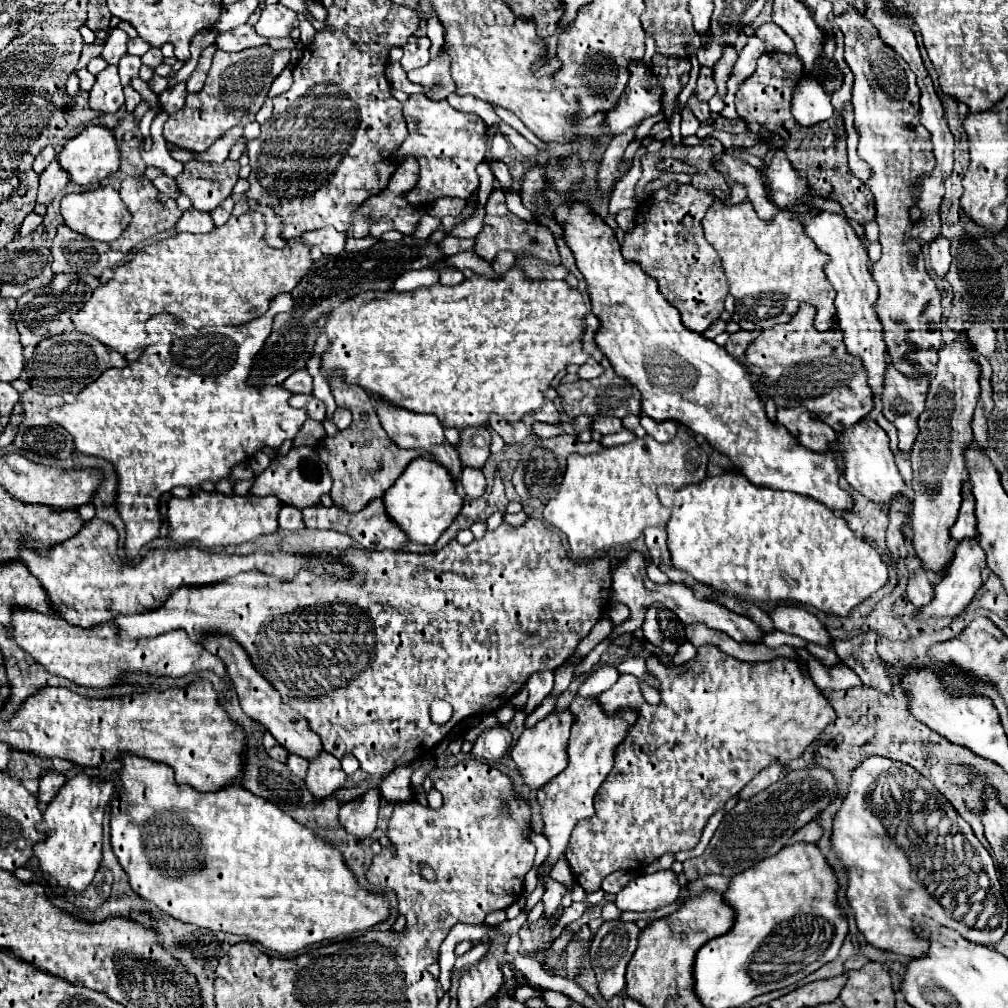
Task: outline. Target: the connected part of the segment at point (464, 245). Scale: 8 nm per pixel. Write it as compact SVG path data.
M445 236L443 242L437 244L437 248L445 254L445 256L453 256L457 252L465 252L473 248L473 240L461 240L461 238L453 238L453 236Z

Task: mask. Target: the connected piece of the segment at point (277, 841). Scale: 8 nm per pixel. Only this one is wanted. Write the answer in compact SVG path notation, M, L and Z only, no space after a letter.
M119 756L119 762L121 762L121 770L119 770L121 790L119 790L119 798L115 798L111 804L111 848L113 848L113 854L117 856L121 868L127 874L131 890L141 898L151 900L157 908L171 914L173 918L177 918L181 922L195 924L199 928L247 936L249 940L261 942L267 950L273 950L277 954L287 954L287 952L291 954L291 952L303 950L303 948L323 942L323 940L335 942L335 940L341 940L353 932L363 932L389 916L389 902L385 898L379 898L379 896L367 892L365 888L361 888L355 882L355 876L345 866L339 850L335 850L325 840L317 838L309 828L295 822L291 816L281 812L275 804L267 802L265 798L255 796L253 792L249 792L241 786L235 786L235 784L221 788L221 792L201 794L191 786L179 786L173 778L173 768L167 768L167 764L159 764L155 760L143 760L139 756Z

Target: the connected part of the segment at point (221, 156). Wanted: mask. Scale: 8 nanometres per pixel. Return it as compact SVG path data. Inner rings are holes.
M233 127L228 132L215 141L204 152L191 152L197 162L215 162L221 163L228 158L229 152L236 141L243 135L242 127Z

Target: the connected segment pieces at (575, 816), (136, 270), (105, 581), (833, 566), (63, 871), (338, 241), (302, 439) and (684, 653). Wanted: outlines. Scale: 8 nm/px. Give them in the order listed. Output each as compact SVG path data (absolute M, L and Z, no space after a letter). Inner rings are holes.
M575 698L569 706L571 714L575 716L575 724L571 728L571 738L569 738L569 746L567 746L567 768L555 776L555 780L547 782L539 792L537 792L537 802L541 806L541 818L543 818L543 834L549 840L549 856L545 858L545 862L537 868L537 878L543 882L545 892L543 892L543 918L555 918L559 906L561 906L561 898L571 892L573 900L583 900L583 888L579 888L579 884L575 882L573 888L569 890L565 884L559 884L557 880L553 880L549 874L555 866L555 862L559 858L563 858L569 836L575 828L575 824L583 818L589 818L595 810L593 810L593 796L597 794L601 782L605 780L605 776L611 772L613 768L613 752L615 748L621 744L621 740L627 734L627 728L631 724L635 724L635 712L631 710L623 710L617 716L607 716L601 706L597 704L597 698Z
M247 212L243 216L231 216L227 224L213 228L207 234L177 234L173 238L149 244L137 252L137 258L121 264L113 278L101 282L91 294L87 304L73 316L77 332L95 336L101 344L127 354L143 350L145 322L159 312L177 316L183 324L193 328L203 326L241 326L267 312L269 300L279 292L291 292L313 264L307 244L291 244L283 250L271 248L263 242L265 222L259 212Z
M99 518L87 520L83 528L63 544L55 544L47 556L35 552L33 548L19 548L23 564L29 572L43 584L49 594L51 608L57 616L69 620L71 624L89 628L99 622L109 622L115 614L139 614L145 610L159 608L169 594L181 584L211 584L227 580L239 572L261 570L281 580L291 580L295 572L303 566L315 574L333 572L337 576L345 574L347 568L329 562L319 556L307 556L303 552L253 552L253 554L227 554L227 552L203 552L199 548L183 550L153 550L145 556L145 564L127 566L121 564L117 556L117 532L115 528Z
M739 472L707 476L699 484L691 484L669 494L669 498L665 488L659 488L657 494L661 502L671 508L667 546L673 566L677 570L685 570L697 582L717 591L725 591L721 585L730 588L739 582L736 584L739 590L737 596L742 600L799 602L827 614L847 616L857 604L887 584L887 566L883 564L879 552L863 538L857 538L841 516L813 498L749 484L749 480ZM777 570L789 572L799 584L789 586L785 580L775 576Z
M77 774L67 780L59 794L47 804L47 810L37 824L37 830L45 834L45 840L33 846L33 854L39 862L39 868L57 878L61 890L83 892L91 884L101 864L103 814L113 790L113 782L99 782L91 780L87 774Z
M321 228L313 232L305 232L301 236L309 246L317 246L323 255L336 258L345 251L345 234L337 232L335 228Z
M307 418L303 428L297 432L297 436L293 438L293 446L313 446L317 440L321 440L325 436L325 430L323 430L323 424L317 422L317 420L311 420Z
M683 642L683 644L681 644L681 654L675 656L671 662L673 662L673 664L683 664L683 662L689 660L691 656L695 656L695 652L697 652L697 650L695 650L695 646L693 646L691 642Z

